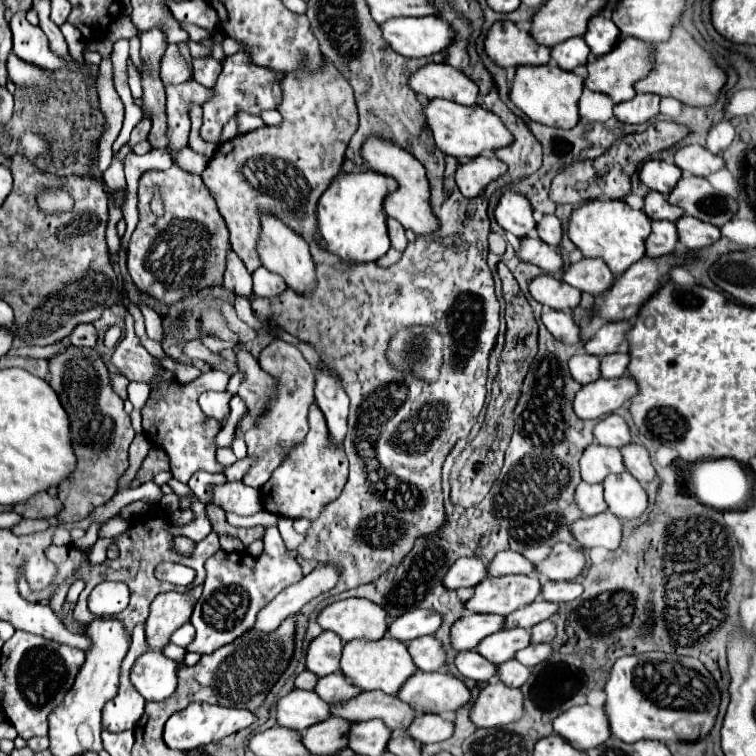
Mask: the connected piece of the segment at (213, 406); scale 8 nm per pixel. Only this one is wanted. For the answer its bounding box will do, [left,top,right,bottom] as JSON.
[198,391,230,421]

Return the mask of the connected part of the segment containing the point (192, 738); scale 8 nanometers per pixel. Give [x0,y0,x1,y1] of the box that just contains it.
[164,703,254,751]

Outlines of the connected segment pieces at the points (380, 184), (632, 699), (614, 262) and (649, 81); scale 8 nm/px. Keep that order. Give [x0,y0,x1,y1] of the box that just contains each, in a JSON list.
[[316,171,396,265],[604,651,720,743],[568,201,650,277],[634,25,726,107]]

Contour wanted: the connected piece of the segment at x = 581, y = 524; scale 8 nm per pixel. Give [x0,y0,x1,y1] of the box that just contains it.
[572,513,622,549]

